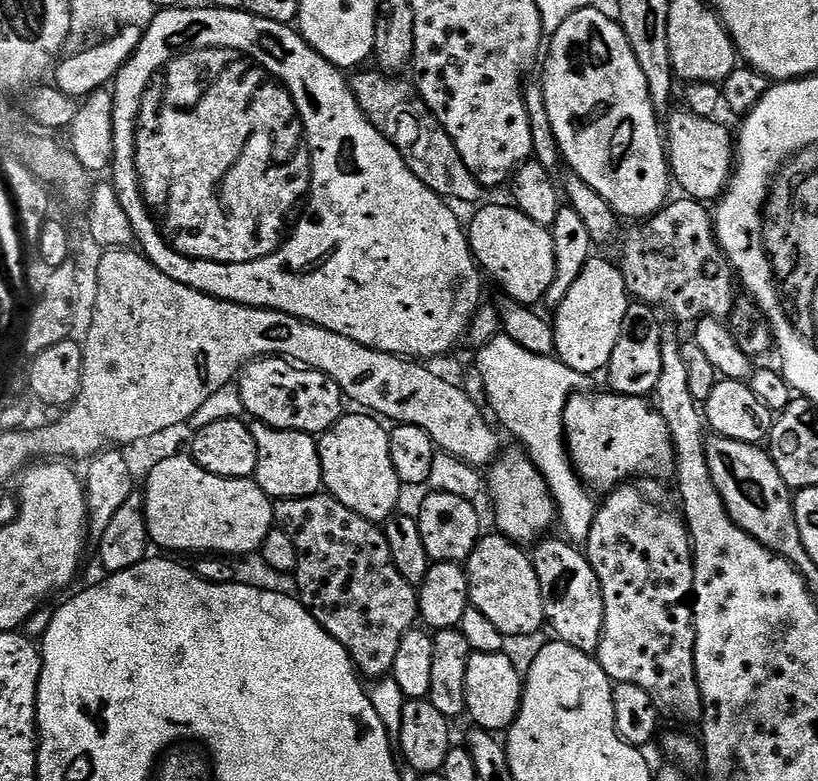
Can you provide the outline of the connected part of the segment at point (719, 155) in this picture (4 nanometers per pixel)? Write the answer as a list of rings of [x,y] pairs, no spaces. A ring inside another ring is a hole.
[[[681,110],[681,112],[676,112],[676,113],[674,112],[675,111],[673,111],[671,115],[667,117],[667,119],[669,118],[668,124],[666,120],[666,151],[668,153],[668,167],[670,169],[671,179],[674,181],[675,187],[677,184],[677,186],[680,187],[682,191],[684,191],[681,193],[683,193],[683,195],[687,197],[687,199],[698,200],[701,202],[715,202],[719,200],[721,196],[724,195],[728,187],[728,182],[729,180],[732,179],[732,169],[734,167],[734,136],[733,136],[733,133],[731,136],[731,134],[728,133],[727,130],[724,129],[723,126],[719,124],[718,122],[719,119],[709,118],[707,116],[699,116],[698,114],[694,114],[693,112],[689,112],[687,110]]]

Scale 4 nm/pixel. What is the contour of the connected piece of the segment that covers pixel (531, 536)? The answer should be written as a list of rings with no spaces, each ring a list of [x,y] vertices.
[[[505,451],[492,461],[487,469],[488,476],[486,472],[486,492],[492,495],[492,508],[496,511],[495,531],[501,536],[508,537],[509,540],[536,542],[547,533],[544,531],[551,524],[557,523],[556,503],[553,502],[546,482],[534,466],[534,462],[528,459],[523,451],[515,451],[508,453]]]

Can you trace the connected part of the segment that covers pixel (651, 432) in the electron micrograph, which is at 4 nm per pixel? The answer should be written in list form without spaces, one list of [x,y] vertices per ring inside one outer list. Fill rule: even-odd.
[[[592,391],[576,392],[564,406],[568,458],[585,485],[607,494],[625,482],[635,481],[635,476],[653,476],[656,480],[671,477],[676,471],[676,451],[672,448],[670,430],[655,407],[642,396]]]

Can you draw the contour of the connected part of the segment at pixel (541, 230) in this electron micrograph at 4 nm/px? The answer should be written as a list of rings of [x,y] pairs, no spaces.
[[[488,202],[475,211],[476,217],[472,225],[467,225],[466,231],[476,263],[504,287],[503,295],[507,299],[529,306],[539,305],[548,293],[556,269],[551,231],[515,206]]]

